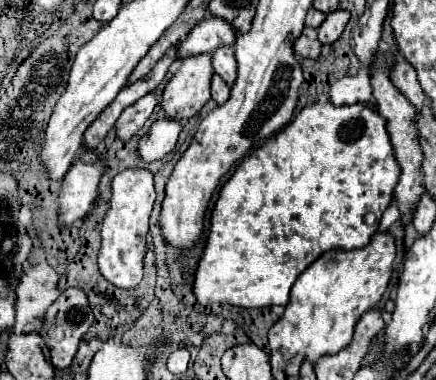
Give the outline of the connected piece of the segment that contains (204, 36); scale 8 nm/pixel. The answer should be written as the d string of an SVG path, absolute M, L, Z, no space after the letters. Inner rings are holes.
M208 17L200 21L178 47L178 59L200 53L214 53L220 47L232 47L236 43L238 33L232 29L232 23L220 17Z

